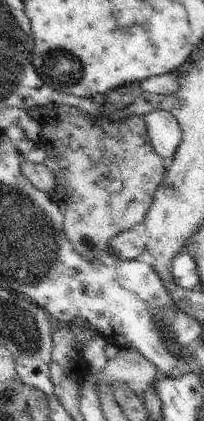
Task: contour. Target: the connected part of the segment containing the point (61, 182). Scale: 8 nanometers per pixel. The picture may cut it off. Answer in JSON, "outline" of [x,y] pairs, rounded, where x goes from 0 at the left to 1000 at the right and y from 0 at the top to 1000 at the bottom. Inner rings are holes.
{"outline":[[[284,254],[225,261],[196,290],[201,314],[191,316],[191,328],[176,340],[191,352],[221,359],[225,373],[216,392],[275,416],[279,444],[265,475],[309,511],[309,553],[319,553],[328,572],[348,577],[348,587],[368,591],[368,599],[387,601],[387,608],[407,610],[407,615],[426,615],[426,620],[495,620],[495,625],[515,625],[515,629],[603,620],[603,615],[583,615],[574,606],[544,601],[534,582],[544,582],[544,572],[569,572],[593,553],[652,546],[667,534],[706,527],[721,506],[740,499],[740,487],[750,487],[750,468],[779,439],[799,432],[814,411],[809,397],[799,397],[804,378],[755,359],[735,340],[711,283],[701,283],[701,276],[652,273],[578,287],[534,287],[525,278],[485,278],[485,283],[466,283],[466,287],[446,287],[446,283],[426,283],[387,261],[338,254]]]}

